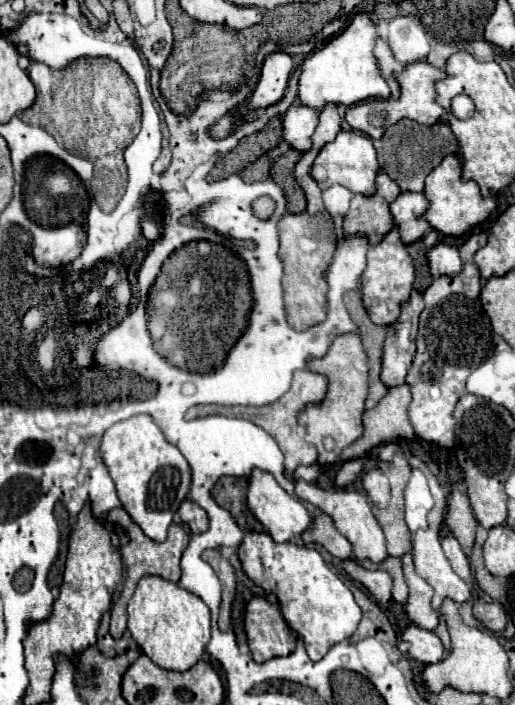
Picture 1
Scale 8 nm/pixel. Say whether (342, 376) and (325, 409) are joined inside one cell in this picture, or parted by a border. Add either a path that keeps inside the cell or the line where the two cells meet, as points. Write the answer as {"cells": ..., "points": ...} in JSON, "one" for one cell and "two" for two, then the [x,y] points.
{"cells":"one","points":[[343,397]]}

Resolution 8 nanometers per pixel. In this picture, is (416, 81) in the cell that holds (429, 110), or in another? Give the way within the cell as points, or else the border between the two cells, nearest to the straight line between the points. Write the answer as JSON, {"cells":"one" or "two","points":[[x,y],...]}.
{"cells":"one","points":[[420,97]]}

